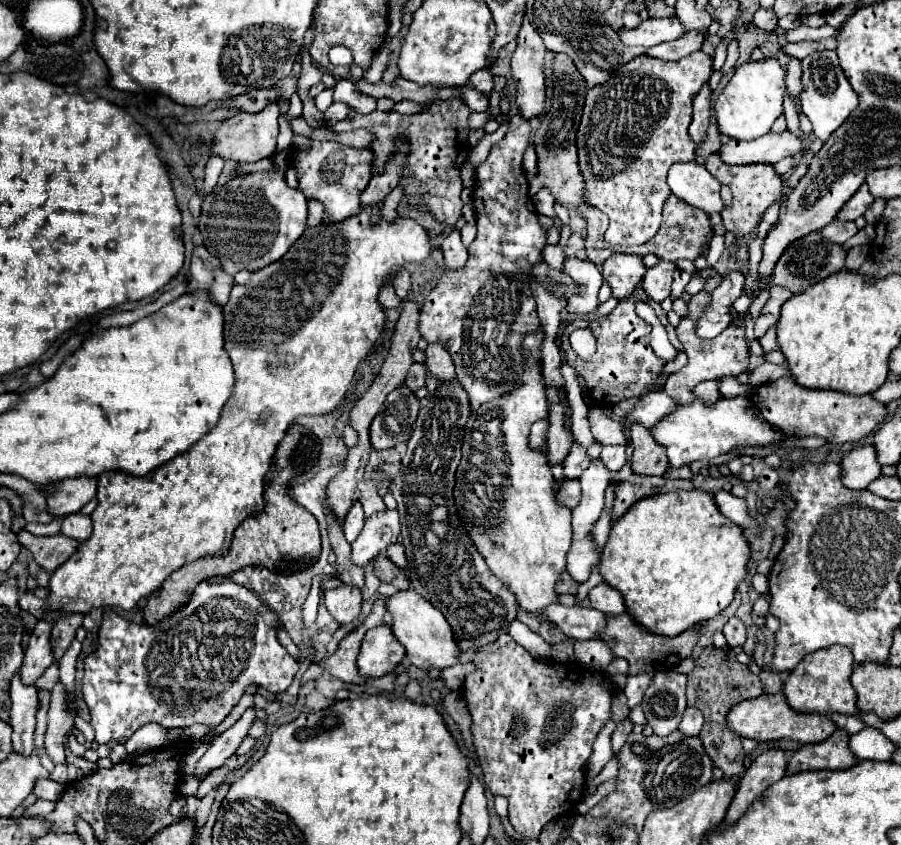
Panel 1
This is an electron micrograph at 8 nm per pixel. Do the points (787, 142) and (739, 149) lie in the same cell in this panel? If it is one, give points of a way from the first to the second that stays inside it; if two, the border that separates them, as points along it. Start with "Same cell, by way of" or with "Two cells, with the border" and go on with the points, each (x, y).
Same cell, by way of (763, 148)

